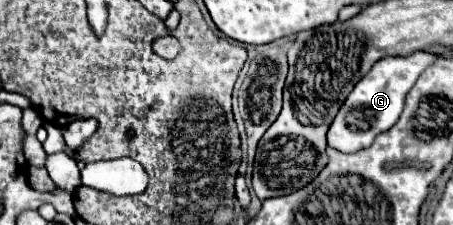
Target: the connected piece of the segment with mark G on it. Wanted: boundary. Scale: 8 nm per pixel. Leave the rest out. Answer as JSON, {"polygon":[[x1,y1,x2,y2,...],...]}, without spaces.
{"polygon":[[414,52,406,58,382,58,378,60,370,72,354,86,354,90,344,100,340,112,336,114,334,122,328,130,328,146,340,152,358,152,362,148,368,148,374,138,386,130,390,130,404,106,404,98,408,90,414,86,416,78,422,74,422,70,434,62,434,54,428,52]]}

